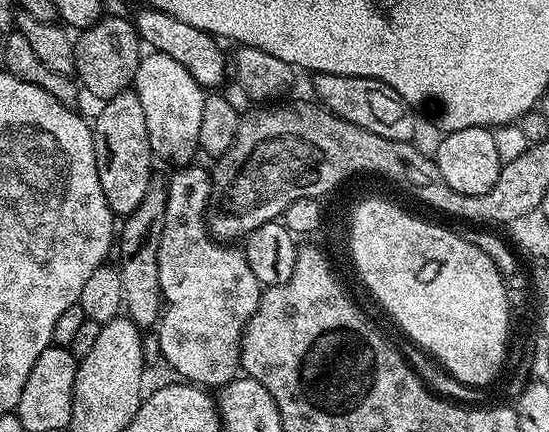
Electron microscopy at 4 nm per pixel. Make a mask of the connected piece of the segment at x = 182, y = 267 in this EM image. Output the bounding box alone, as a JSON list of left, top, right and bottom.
[157,164,261,388]

